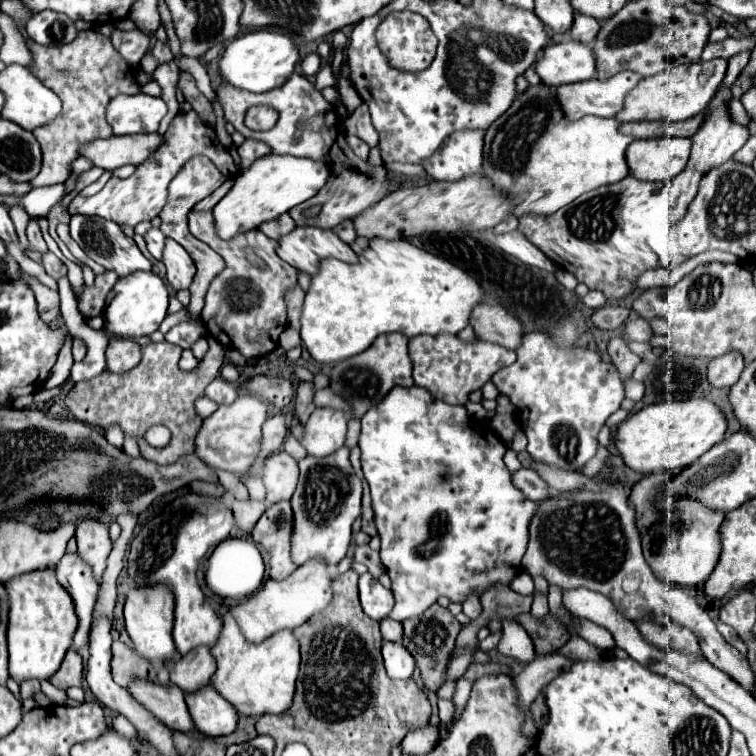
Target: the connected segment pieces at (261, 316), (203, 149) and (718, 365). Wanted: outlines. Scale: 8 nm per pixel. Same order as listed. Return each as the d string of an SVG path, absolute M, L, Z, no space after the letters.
M190 210L188 226L198 240L206 242L226 262L226 268L214 276L206 294L202 320L208 334L222 340L222 344L240 350L246 358L262 358L270 354L278 348L278 336L288 326L284 290L296 284L296 270L278 258L278 242L264 236L260 230L242 232L230 240L222 240L216 236L212 212L198 210Z
M180 112L172 122L170 122L170 128L166 130L164 138L162 138L162 144L160 148L142 164L138 164L136 172L130 176L130 178L116 178L112 176L106 186L90 196L90 198L84 198L84 196L76 196L68 208L70 214L96 214L96 216L102 216L106 220L112 220L116 224L122 224L122 226L130 226L134 228L136 224L144 222L144 220L152 220L160 214L160 210L164 208L166 204L166 198L168 198L168 182L178 174L178 170L182 168L182 164L186 160L190 160L192 156L196 154L202 154L202 156L210 156L210 160L218 166L218 170L228 178L228 176L236 176L238 170L232 162L232 156L228 154L228 150L220 144L214 128L210 126L204 126L204 122L196 116L196 112Z
M736 352L712 358L708 364L708 382L716 388L730 388L736 384L744 370L744 360Z

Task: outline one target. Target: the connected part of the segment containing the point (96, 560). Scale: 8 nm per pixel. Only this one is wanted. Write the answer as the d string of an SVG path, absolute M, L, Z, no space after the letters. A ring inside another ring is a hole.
M86 520L76 530L78 540L78 556L92 568L94 580L98 586L102 584L102 574L106 570L106 560L112 550L112 540L108 536L106 526L96 520Z

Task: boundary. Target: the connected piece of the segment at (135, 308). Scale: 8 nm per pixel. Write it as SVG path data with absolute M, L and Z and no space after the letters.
M134 272L120 278L112 288L112 296L104 308L104 326L118 336L148 336L158 330L168 314L168 288L166 282L154 272Z

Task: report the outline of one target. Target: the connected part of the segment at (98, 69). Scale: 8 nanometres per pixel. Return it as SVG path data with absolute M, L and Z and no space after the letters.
M96 30L78 32L76 40L64 46L40 46L34 40L26 40L26 44L34 56L34 64L30 66L32 74L40 78L44 86L52 88L62 100L62 112L58 118L50 126L34 130L34 136L42 146L44 160L40 174L28 184L32 188L54 186L68 180L70 164L78 158L78 148L84 142L112 136L112 128L106 122L108 102L118 94L136 94L140 92L140 86L132 68L114 50L110 38Z

